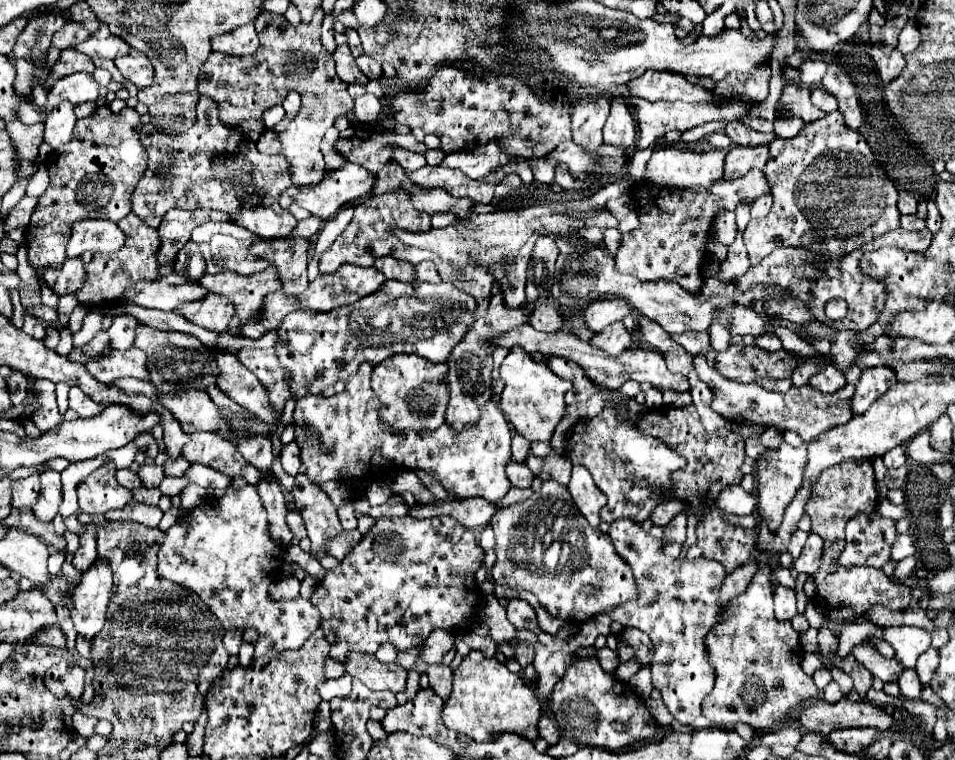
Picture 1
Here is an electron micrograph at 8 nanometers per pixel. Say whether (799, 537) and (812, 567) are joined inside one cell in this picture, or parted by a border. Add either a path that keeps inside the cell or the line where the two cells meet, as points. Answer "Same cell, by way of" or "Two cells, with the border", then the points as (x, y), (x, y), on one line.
Two cells, with the border (794, 559), (797, 559), (800, 556), (803, 546), (807, 541), (808, 533)

